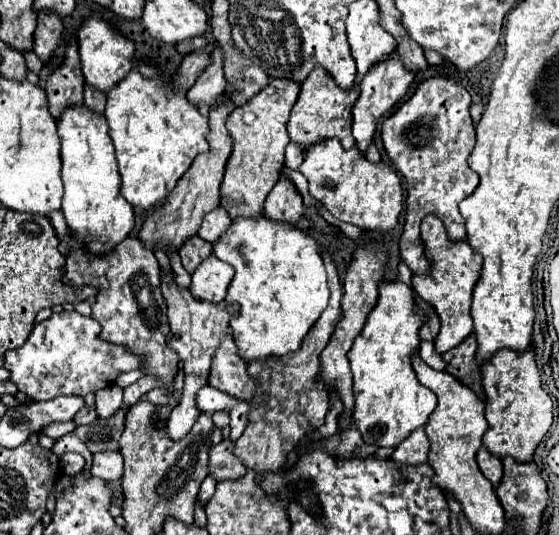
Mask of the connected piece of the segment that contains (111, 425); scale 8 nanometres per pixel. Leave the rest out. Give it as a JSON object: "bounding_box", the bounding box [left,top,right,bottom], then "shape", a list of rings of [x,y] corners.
{"bounding_box":[79,410,125,452],"shape":[[[117,410],[107,420],[95,420],[89,426],[81,426],[79,428],[79,440],[91,452],[117,450],[119,448],[119,436],[123,432],[123,422],[125,422],[125,412]]]}

